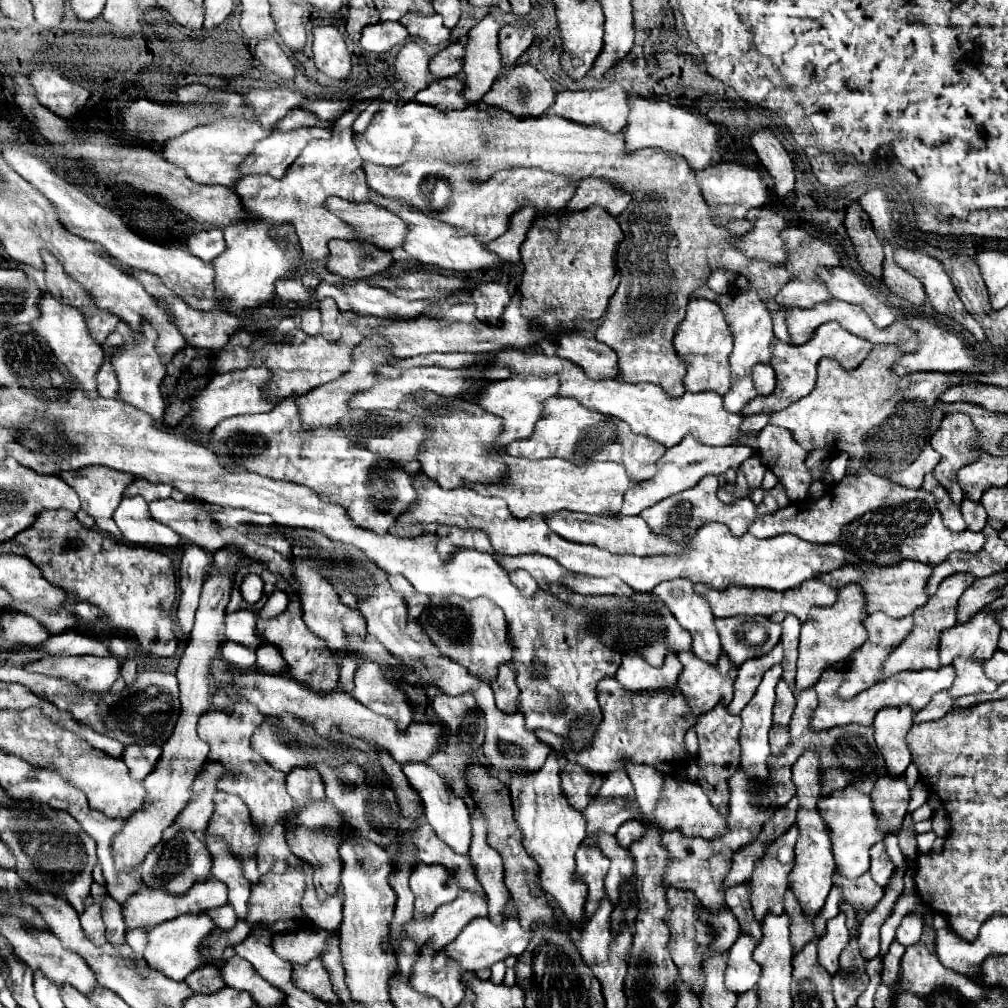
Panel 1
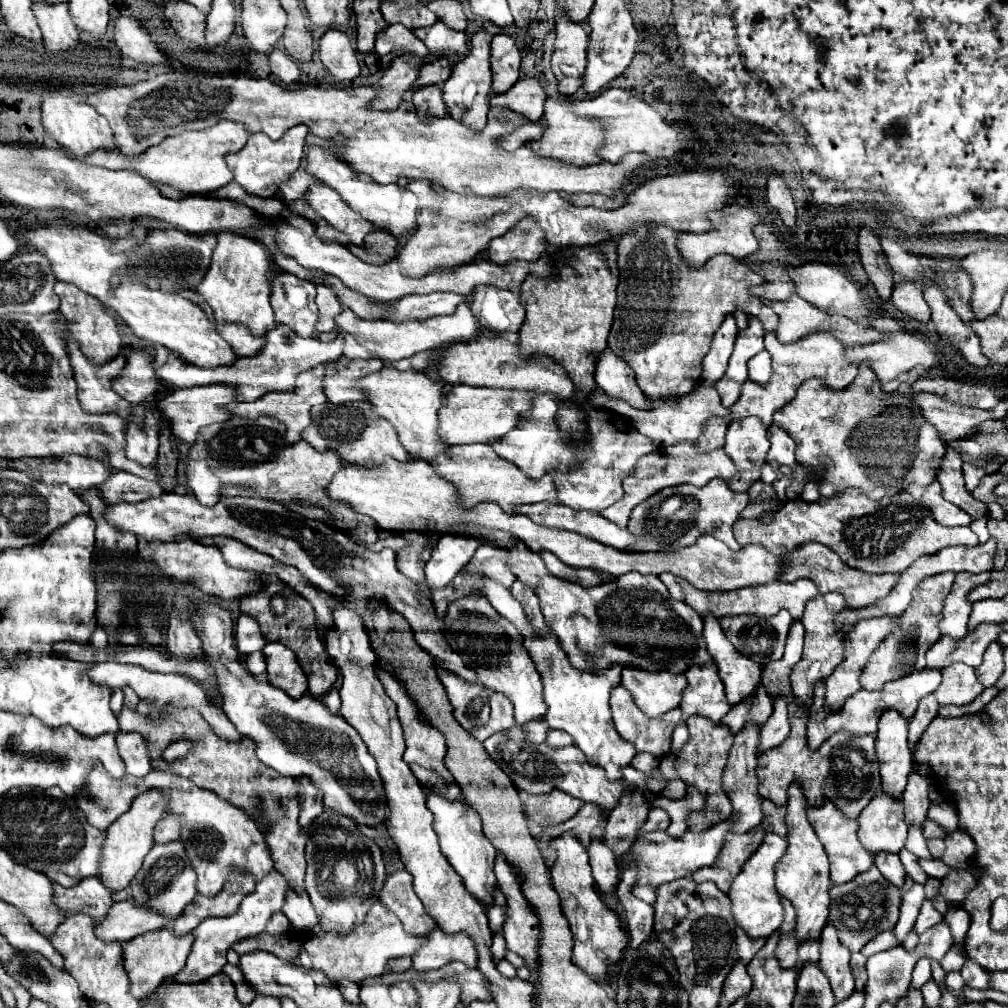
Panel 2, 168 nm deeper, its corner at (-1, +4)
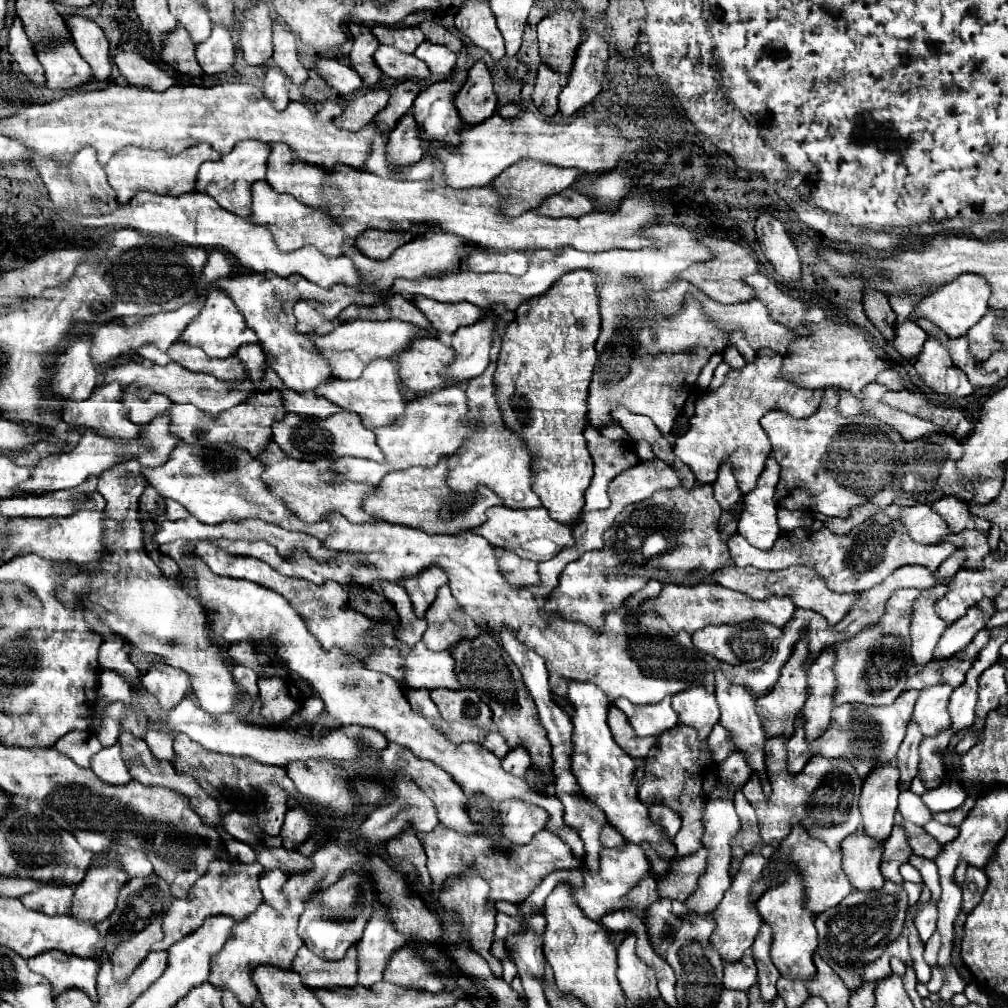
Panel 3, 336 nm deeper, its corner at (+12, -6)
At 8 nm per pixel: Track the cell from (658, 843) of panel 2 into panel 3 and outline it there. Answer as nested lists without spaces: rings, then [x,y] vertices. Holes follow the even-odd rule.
[[[625,842],[623,848],[603,848],[601,850],[601,870],[599,870],[599,874],[585,874],[583,872],[585,886],[575,890],[573,896],[577,898],[581,910],[585,912],[587,918],[599,920],[603,914],[607,914],[611,910],[633,910],[627,894],[633,886],[639,884],[639,880],[643,880],[647,876],[655,878],[655,872],[651,868],[651,862],[647,860],[643,848],[639,844]]]

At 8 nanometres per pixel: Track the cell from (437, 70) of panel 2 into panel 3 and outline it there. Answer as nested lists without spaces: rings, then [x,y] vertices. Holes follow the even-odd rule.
[[[405,80],[401,84],[393,86],[389,104],[375,118],[377,122],[381,122],[381,130],[385,130],[385,132],[393,130],[397,126],[399,118],[405,116],[411,110],[411,106],[413,106],[413,102],[415,102],[419,92],[421,92],[421,84],[415,82],[415,80]]]

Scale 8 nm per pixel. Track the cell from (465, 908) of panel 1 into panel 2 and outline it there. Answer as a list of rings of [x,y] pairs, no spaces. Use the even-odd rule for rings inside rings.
[[[376,902],[368,912],[366,922],[356,926],[350,934],[316,930],[304,942],[304,950],[312,958],[312,966],[316,970],[322,970],[334,984],[342,980],[352,980],[360,984],[362,980],[366,980],[366,976],[382,976],[390,958],[414,956],[416,950],[426,944],[426,940],[428,938],[408,936],[402,928],[402,922],[392,912],[386,912],[386,906],[382,902]]]

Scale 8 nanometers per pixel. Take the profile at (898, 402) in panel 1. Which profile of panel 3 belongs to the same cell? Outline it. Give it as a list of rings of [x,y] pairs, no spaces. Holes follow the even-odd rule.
[[[829,388],[825,390],[825,396],[821,400],[821,406],[815,414],[809,418],[793,418],[783,410],[771,410],[761,418],[761,426],[771,442],[771,454],[777,458],[781,466],[781,478],[775,492],[775,502],[779,508],[787,510],[807,510],[807,512],[819,512],[825,516],[837,516],[847,518],[851,508],[863,506],[867,502],[875,504],[889,504],[895,498],[893,484],[895,484],[895,466],[901,462],[905,440],[901,434],[897,434],[889,424],[869,418],[869,416],[853,416],[843,418],[837,412],[839,402],[839,390]],[[881,492],[889,492],[885,498],[877,498]]]

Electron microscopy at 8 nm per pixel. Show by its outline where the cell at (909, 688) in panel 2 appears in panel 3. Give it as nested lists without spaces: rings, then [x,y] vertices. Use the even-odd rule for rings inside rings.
[[[905,690],[893,704],[889,706],[865,706],[865,704],[841,704],[833,708],[833,720],[829,728],[819,736],[817,740],[807,740],[805,738],[805,718],[799,716],[795,720],[795,732],[787,742],[787,768],[789,772],[797,774],[803,770],[803,766],[809,762],[813,754],[821,756],[839,756],[839,758],[849,758],[861,778],[873,768],[879,766],[881,762],[895,760],[897,748],[903,742],[907,722],[913,712],[913,704],[919,698],[919,690]]]

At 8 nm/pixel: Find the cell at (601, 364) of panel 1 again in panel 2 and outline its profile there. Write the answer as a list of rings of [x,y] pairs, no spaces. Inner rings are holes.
[[[604,350],[602,354],[598,354],[594,376],[598,388],[602,388],[612,398],[620,398],[638,410],[652,408],[652,402],[642,394],[634,380],[634,370],[612,350]]]

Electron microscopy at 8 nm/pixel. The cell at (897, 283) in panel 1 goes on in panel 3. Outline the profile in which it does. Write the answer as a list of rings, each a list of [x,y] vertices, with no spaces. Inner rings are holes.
[[[913,320],[895,322],[895,336],[893,346],[905,360],[915,360],[915,356],[921,352],[921,346],[925,342],[927,334],[923,328],[919,328]]]

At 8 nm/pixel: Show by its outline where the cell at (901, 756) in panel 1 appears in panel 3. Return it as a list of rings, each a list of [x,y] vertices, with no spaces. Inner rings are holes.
[[[893,762],[873,768],[863,780],[859,806],[863,816],[863,830],[883,840],[891,834],[893,818],[897,814],[899,796],[899,770]]]

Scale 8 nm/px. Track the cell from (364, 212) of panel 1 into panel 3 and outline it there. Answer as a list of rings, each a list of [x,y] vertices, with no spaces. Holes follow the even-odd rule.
[[[257,182],[257,186],[253,186],[251,194],[253,194],[253,206],[251,206],[253,222],[269,226],[269,230],[273,230],[275,242],[277,242],[277,246],[281,246],[281,250],[297,250],[297,248],[305,246],[305,242],[313,242],[323,254],[341,256],[341,248],[343,248],[343,242],[347,240],[347,234],[341,230],[341,226],[335,218],[331,218],[323,210],[317,210],[317,208],[311,208],[311,206],[299,202],[291,194],[275,192],[267,182]]]

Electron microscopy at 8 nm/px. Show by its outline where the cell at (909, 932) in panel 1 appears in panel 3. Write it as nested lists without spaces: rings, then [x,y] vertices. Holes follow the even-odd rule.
[[[925,906],[915,918],[915,928],[923,942],[931,938],[931,934],[935,932],[935,924],[937,924],[937,906]]]

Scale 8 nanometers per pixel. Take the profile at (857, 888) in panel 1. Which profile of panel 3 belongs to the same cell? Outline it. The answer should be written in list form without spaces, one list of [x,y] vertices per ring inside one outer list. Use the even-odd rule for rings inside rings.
[[[885,882],[883,888],[861,892],[853,890],[841,904],[815,916],[815,928],[819,932],[817,954],[841,976],[851,988],[853,978],[861,974],[861,966],[877,960],[887,946],[899,938],[907,912],[907,894],[901,886]]]

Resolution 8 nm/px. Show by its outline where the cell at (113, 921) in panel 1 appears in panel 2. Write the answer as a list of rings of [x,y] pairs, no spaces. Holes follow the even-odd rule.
[[[90,876],[72,888],[54,884],[54,900],[64,912],[86,912],[92,918],[102,918],[112,906],[112,892],[96,876]]]

